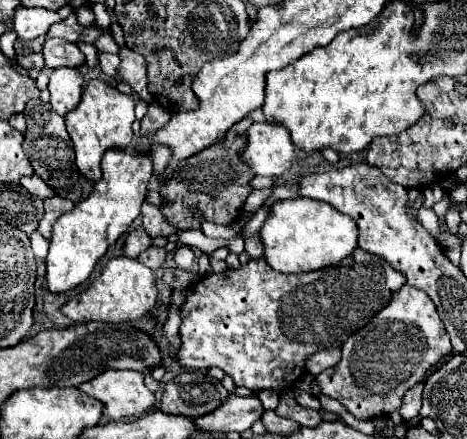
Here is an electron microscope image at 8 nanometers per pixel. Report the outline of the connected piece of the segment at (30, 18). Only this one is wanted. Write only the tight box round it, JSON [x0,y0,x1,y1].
[13,6,59,40]

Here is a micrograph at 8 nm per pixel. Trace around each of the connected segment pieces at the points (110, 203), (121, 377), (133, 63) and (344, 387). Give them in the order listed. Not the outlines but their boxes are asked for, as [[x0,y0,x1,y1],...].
[[45,148,153,294],[79,370,155,420],[117,48,153,104],[317,284,451,420]]

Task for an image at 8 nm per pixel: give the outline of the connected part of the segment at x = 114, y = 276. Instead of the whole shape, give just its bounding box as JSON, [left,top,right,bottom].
[61,256,157,322]

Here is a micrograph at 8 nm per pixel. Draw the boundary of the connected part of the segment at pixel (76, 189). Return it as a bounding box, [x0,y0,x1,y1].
[25,98,81,202]

